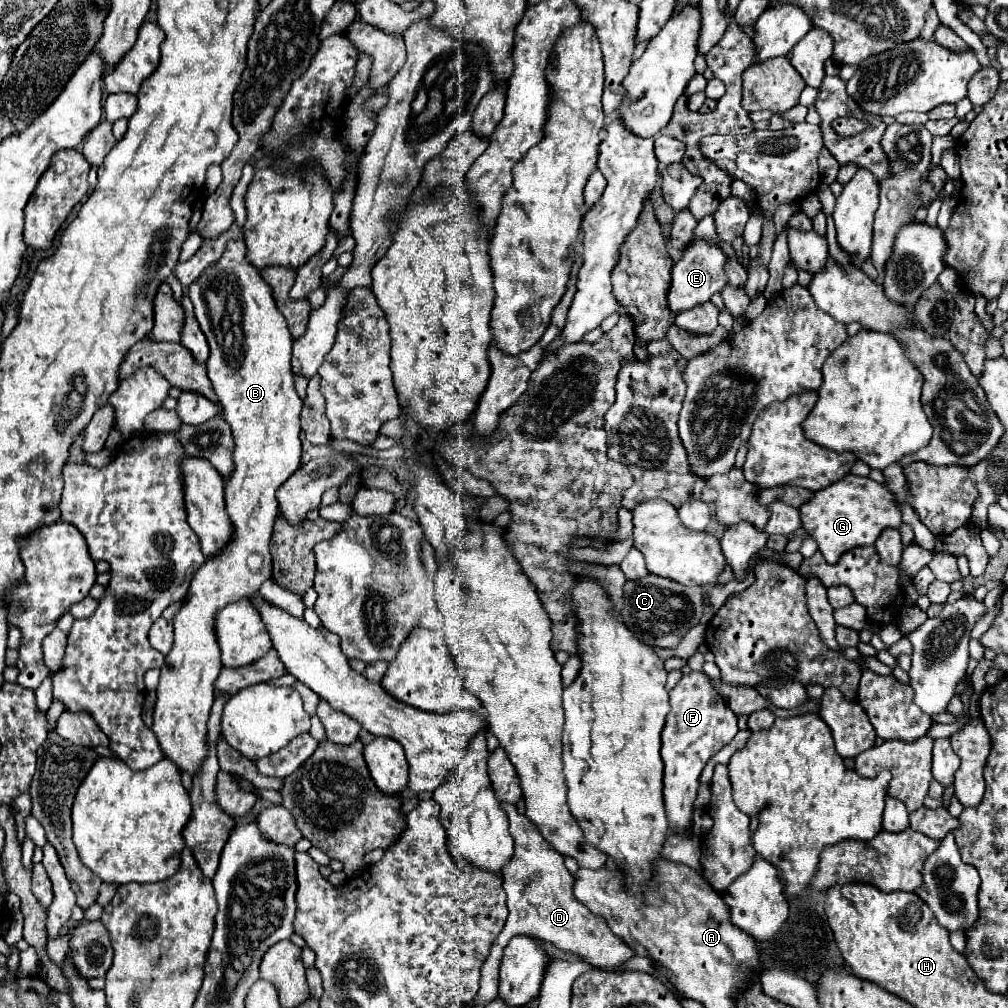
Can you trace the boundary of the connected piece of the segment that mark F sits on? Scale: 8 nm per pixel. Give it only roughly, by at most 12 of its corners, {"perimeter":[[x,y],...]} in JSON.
{"perimeter":[[704,673],[670,691],[664,809],[684,835],[698,777],[738,733]]}

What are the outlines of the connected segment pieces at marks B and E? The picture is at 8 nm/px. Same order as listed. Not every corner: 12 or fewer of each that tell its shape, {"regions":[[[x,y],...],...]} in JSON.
{"regions":[[[244,241],[190,285],[234,435],[232,543],[174,619],[152,731],[198,775],[214,613],[272,575],[300,467],[292,337]],[[692,241],[672,267],[670,313],[728,285],[718,245]]]}

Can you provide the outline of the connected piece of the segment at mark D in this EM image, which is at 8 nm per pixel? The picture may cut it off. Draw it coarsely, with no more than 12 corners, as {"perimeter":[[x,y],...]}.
{"perimeter":[[502,803],[514,855],[508,919],[476,997],[498,993],[508,941],[528,935],[618,973],[634,951],[576,901],[564,857]]}

